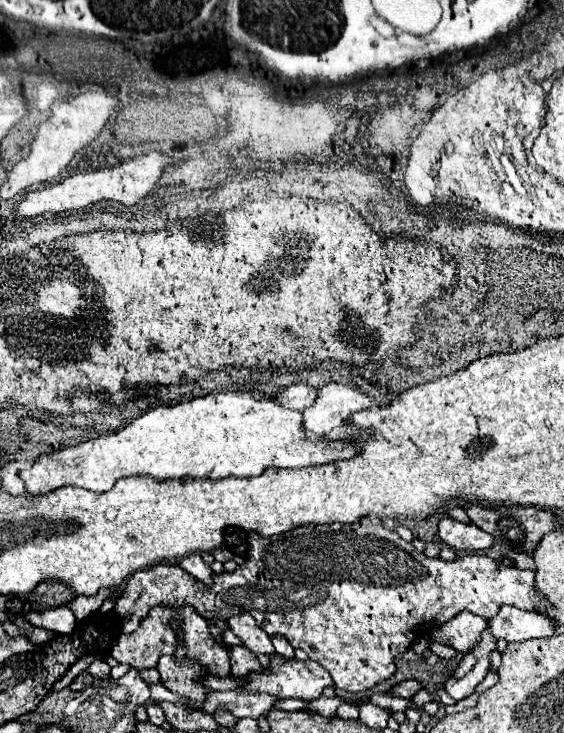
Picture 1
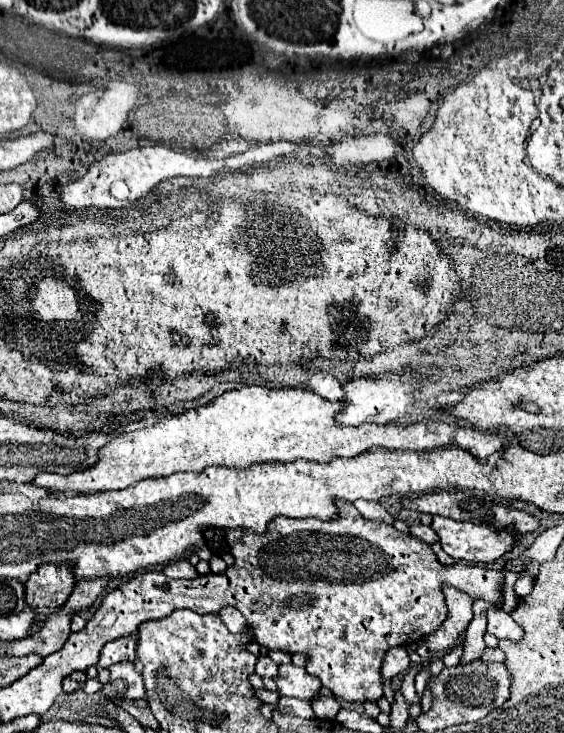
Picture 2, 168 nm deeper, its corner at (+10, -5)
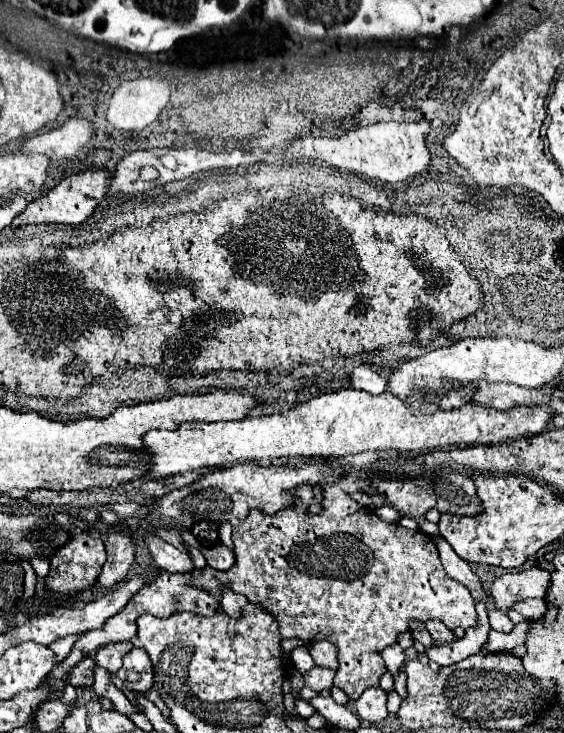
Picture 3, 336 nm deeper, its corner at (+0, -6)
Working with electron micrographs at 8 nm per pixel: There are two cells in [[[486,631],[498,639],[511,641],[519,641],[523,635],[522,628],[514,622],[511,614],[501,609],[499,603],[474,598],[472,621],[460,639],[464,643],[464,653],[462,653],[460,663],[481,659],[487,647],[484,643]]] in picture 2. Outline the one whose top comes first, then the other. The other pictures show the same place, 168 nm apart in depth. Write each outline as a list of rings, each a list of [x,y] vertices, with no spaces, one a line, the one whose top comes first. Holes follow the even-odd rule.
[[[479,598],[473,599],[473,617],[467,626],[466,633],[461,637],[464,643],[464,653],[462,653],[460,663],[469,663],[480,660],[486,644],[484,634],[487,631],[487,613],[490,609],[500,606],[499,603],[490,603]]]
[[[501,607],[488,610],[487,632],[498,639],[519,641],[523,630],[514,622],[511,614],[507,614]]]

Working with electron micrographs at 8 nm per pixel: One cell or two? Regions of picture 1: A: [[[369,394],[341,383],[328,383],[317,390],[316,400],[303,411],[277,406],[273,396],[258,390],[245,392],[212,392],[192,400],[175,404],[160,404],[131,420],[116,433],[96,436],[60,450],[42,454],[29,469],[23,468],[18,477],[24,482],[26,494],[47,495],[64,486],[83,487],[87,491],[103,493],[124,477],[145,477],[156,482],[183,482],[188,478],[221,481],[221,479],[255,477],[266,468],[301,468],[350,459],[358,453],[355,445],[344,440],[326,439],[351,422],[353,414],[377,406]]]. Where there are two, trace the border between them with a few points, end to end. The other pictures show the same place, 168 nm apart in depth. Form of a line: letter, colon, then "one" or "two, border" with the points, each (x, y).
A: two, border (302, 412), (302, 431), (308, 435), (325, 438)

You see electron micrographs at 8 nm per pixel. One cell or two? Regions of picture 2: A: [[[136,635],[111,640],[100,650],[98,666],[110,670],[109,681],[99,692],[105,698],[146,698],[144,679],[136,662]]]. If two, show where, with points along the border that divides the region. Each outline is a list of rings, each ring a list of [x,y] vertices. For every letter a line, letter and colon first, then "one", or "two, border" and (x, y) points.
A: two, border (135, 662), (128, 660), (117, 661), (108, 668)

